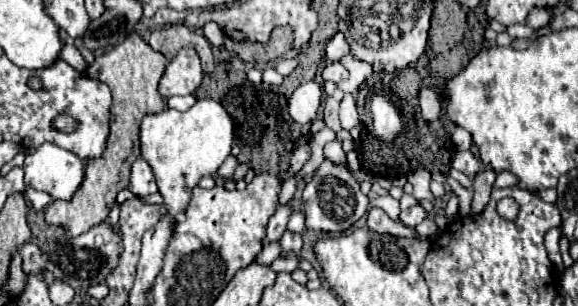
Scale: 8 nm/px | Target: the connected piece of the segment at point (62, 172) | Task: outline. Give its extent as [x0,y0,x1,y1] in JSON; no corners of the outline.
[25,143,83,199]

